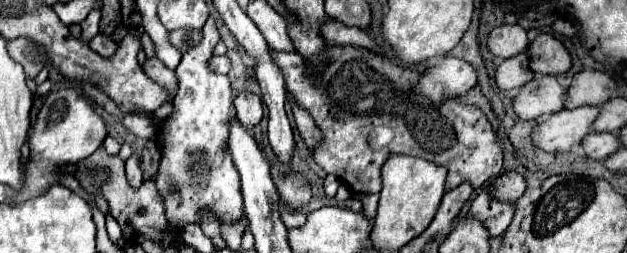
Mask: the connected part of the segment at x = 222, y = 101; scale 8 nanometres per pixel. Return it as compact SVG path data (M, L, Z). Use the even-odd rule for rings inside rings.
M208 17L202 27L200 43L196 43L182 55L182 61L174 71L178 79L178 93L172 99L174 113L158 127L158 143L162 145L162 161L156 177L158 191L162 191L162 197L166 199L166 211L170 219L174 219L174 223L178 225L198 223L198 211L204 207L214 209L218 219L226 221L234 221L244 213L238 187L238 171L234 171L230 155L222 155L222 147L228 135L228 121L234 113L234 93L228 77L212 73L206 65L218 41L220 33L216 19ZM170 185L176 185L178 193L174 193Z

